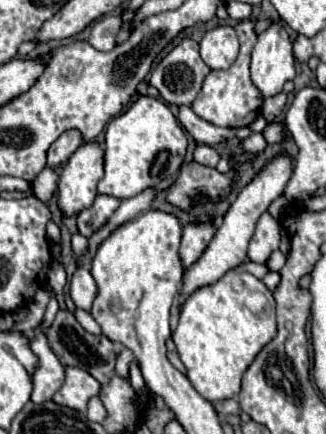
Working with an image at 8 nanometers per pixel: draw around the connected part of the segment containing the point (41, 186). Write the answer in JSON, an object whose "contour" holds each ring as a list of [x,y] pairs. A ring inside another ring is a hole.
{"contour":[[[46,167],[36,177],[36,181],[32,181],[32,191],[40,201],[46,203],[52,197],[52,193],[56,191],[56,185],[58,185],[58,173],[52,167]]]}

